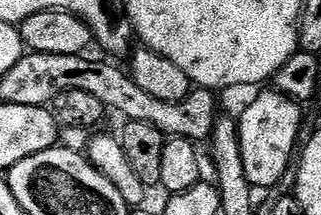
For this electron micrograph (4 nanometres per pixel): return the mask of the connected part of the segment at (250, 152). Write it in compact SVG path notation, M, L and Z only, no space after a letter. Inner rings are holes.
M277 89L266 90L270 91L256 96L243 109L242 119L237 120L244 173L254 189L269 189L276 185L288 166L289 158L296 154L296 148L299 146L298 134L302 131L303 108L287 95L281 95Z

